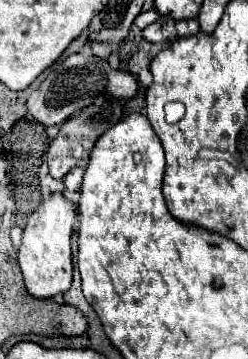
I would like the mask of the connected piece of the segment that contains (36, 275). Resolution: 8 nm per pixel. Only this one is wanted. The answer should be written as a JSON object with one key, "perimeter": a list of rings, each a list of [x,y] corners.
{"perimeter":[[[62,193],[48,195],[40,207],[28,217],[22,235],[22,247],[18,249],[18,263],[24,275],[26,289],[40,299],[66,293],[72,283],[72,225],[76,221],[76,207]]]}

